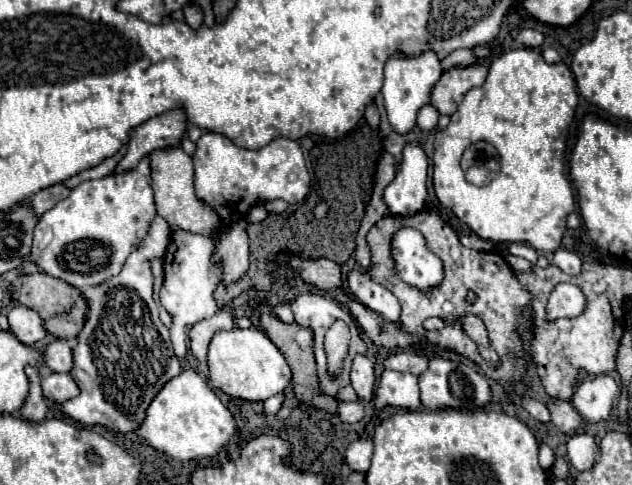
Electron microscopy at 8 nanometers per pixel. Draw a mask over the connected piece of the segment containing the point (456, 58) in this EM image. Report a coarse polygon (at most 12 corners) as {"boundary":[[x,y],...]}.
{"boundary":[[473,50],[451,52],[443,60],[443,70],[451,66],[475,64]]}

